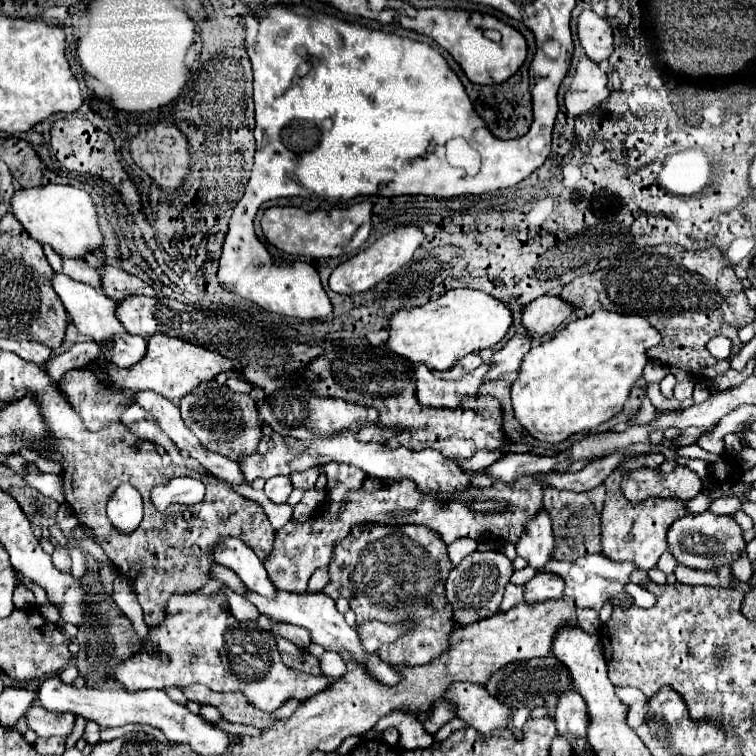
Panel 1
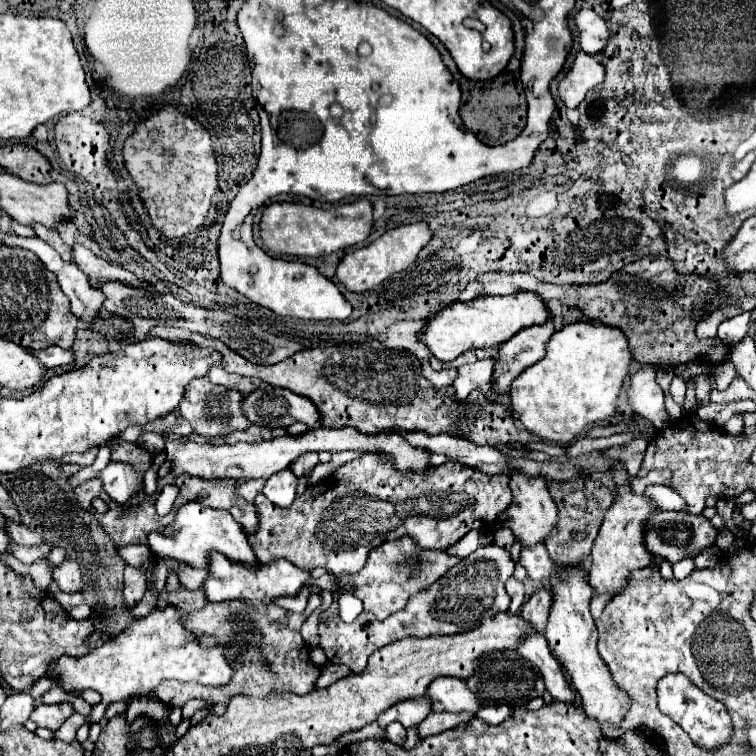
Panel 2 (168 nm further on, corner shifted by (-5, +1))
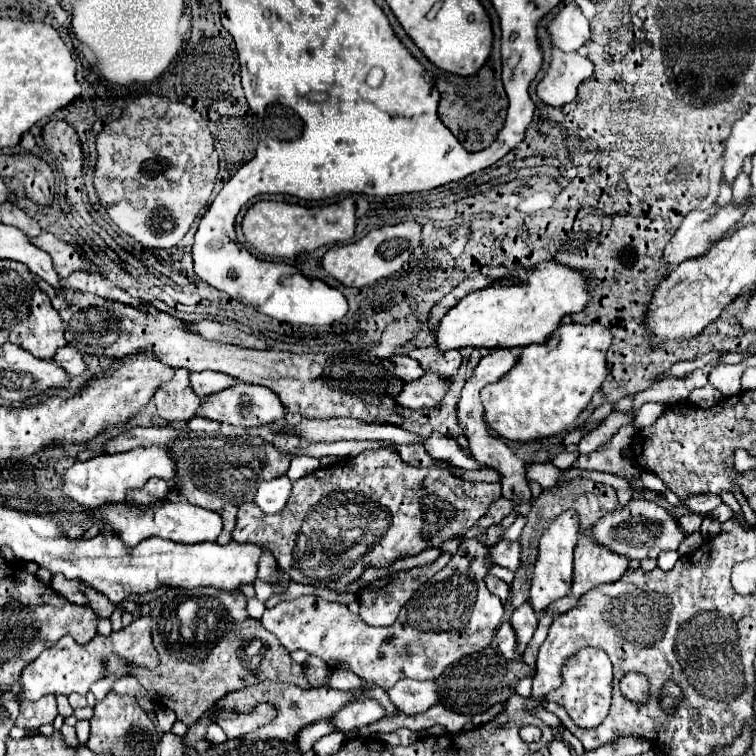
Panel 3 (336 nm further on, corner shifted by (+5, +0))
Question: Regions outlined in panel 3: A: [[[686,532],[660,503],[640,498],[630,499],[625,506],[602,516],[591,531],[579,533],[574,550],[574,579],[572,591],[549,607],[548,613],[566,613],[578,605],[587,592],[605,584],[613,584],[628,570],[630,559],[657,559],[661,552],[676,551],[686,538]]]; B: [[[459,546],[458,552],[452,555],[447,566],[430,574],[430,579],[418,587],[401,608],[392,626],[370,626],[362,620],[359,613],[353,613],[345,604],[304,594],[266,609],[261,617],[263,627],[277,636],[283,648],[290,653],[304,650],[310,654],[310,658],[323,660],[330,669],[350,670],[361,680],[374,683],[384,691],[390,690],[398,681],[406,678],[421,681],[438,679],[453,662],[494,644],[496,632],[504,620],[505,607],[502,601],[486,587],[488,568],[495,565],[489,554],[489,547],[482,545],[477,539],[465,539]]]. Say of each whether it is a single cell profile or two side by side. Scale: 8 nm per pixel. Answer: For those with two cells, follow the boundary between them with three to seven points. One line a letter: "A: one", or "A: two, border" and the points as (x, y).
A: two, border (590, 531), (601, 544), (629, 559)
B: one

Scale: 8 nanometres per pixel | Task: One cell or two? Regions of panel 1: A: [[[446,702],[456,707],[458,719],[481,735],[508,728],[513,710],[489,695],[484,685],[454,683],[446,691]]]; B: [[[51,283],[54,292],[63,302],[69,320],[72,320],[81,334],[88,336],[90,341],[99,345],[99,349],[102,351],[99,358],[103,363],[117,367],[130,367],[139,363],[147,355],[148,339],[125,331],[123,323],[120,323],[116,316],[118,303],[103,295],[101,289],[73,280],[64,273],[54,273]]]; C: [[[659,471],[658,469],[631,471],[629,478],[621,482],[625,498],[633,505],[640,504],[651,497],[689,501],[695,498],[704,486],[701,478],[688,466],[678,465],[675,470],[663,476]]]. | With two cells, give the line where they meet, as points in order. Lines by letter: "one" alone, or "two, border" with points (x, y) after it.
A: one
B: one
C: one

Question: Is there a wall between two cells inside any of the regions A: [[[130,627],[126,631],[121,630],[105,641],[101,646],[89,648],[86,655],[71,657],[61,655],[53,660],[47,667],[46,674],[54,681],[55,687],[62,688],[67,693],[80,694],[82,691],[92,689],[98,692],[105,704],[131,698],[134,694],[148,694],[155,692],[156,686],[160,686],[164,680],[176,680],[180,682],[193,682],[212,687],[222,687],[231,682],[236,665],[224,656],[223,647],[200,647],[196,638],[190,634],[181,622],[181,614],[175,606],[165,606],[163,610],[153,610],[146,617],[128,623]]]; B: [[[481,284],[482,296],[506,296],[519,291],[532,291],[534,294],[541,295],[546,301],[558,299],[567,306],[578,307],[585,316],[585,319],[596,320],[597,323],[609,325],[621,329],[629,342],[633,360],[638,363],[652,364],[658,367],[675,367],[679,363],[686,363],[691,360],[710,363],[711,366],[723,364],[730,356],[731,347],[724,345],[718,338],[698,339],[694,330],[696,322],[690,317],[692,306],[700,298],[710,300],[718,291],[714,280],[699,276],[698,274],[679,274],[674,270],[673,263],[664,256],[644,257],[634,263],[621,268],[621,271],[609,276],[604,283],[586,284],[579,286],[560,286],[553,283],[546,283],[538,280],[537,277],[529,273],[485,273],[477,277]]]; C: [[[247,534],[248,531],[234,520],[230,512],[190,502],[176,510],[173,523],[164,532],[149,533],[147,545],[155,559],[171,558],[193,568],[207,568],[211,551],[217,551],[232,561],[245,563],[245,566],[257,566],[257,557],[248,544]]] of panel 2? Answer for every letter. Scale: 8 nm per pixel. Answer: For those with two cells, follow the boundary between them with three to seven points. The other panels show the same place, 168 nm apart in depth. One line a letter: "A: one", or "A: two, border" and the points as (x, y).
A: one
B: one
C: one

